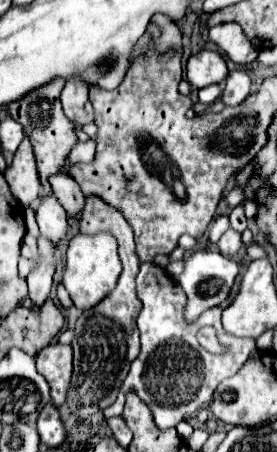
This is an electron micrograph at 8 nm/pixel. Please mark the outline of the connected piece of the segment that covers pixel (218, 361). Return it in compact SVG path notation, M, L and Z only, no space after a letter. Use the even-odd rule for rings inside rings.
M154 263L140 265L140 273L136 277L136 289L142 301L142 311L136 319L140 329L142 349L140 355L134 359L128 377L120 387L120 395L116 403L104 409L104 415L108 419L120 415L126 403L126 393L134 391L150 407L156 427L170 429L176 427L180 421L194 417L194 413L200 411L202 407L208 407L220 381L232 377L244 365L244 361L250 357L256 345L254 339L236 339L234 335L224 331L220 321L220 311L222 311L220 307L204 311L204 315L200 315L200 321L196 325L184 325L182 321L184 291L162 267ZM204 325L216 327L220 341L226 343L228 347L226 355L212 355L196 341L196 333Z

